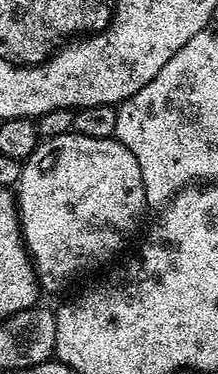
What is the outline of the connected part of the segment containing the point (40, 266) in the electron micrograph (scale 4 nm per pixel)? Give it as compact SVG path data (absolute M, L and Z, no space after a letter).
M67 133L60 137L45 138L39 142L38 147L23 162L21 177L16 184L16 202L18 204L19 223L22 226L22 236L26 242L27 251L34 261L34 268L38 274L39 284L46 290L58 291L66 287L81 271L110 259L126 243L126 238L134 231L134 226L142 219L142 210L147 210L146 190L144 189L144 177L140 177L140 165L136 165L136 157L124 149L124 145L117 139L97 139L96 137L84 137Z

